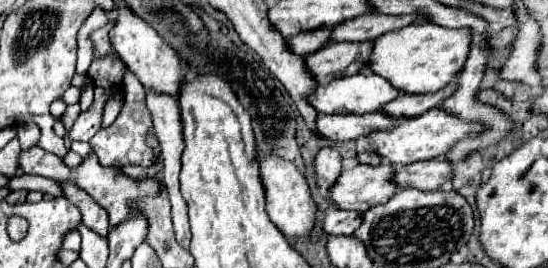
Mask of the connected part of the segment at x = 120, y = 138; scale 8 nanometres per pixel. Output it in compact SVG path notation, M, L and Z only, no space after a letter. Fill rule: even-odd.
M128 72L124 78L124 100L126 100L124 108L122 108L120 116L116 118L116 122L108 128L100 128L90 138L90 146L96 152L102 166L122 166L122 164L148 166L156 158L152 154L152 150L144 144L144 134L152 128L152 118L146 108L146 102L144 102L144 86L132 72Z

